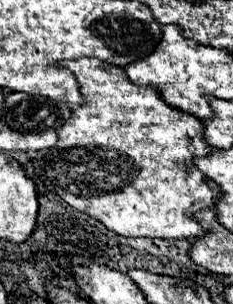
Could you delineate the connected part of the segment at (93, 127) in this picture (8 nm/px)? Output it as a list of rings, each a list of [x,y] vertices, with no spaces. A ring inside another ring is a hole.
[[[78,58],[78,60],[62,60],[56,62],[56,68],[66,68],[74,74],[78,86],[80,86],[80,94],[84,98],[84,104],[80,104],[78,108],[72,110],[70,118],[58,128],[58,142],[56,146],[52,146],[50,150],[40,150],[32,154],[32,168],[34,174],[30,176],[34,182],[42,182],[50,192],[56,192],[66,204],[70,204],[72,208],[88,214],[90,218],[98,220],[100,224],[104,224],[110,232],[118,234],[118,236],[144,236],[144,238],[196,238],[200,234],[200,226],[194,222],[194,212],[202,210],[202,208],[212,208],[216,196],[216,188],[212,188],[206,178],[198,172],[198,168],[194,168],[194,158],[202,156],[206,152],[210,152],[212,148],[204,144],[202,140],[202,130],[194,128],[194,122],[198,122],[194,116],[190,114],[182,114],[180,110],[174,110],[172,106],[166,106],[166,102],[160,100],[158,90],[146,90],[140,86],[134,86],[128,78],[126,72],[118,66],[110,66],[108,62],[102,62],[98,58]]]

